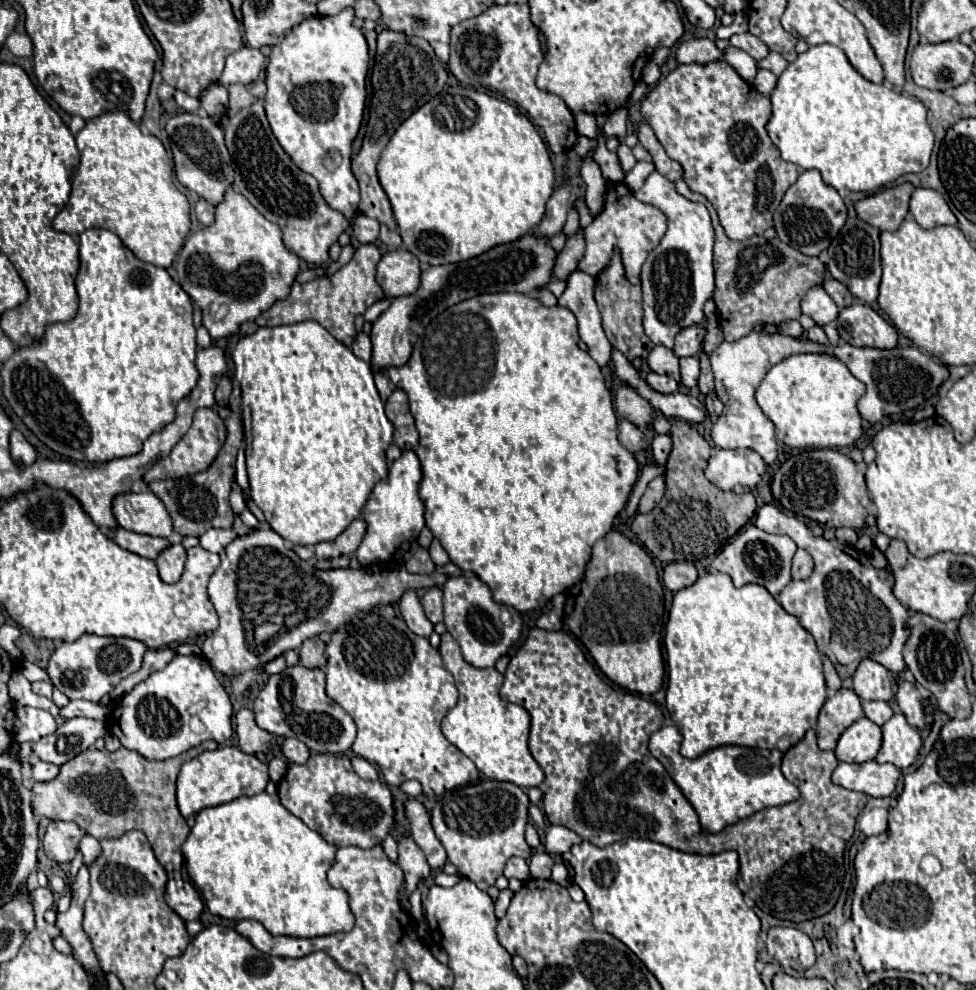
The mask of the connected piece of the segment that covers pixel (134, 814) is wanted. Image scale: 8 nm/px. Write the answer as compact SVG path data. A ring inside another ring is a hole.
M203 742L189 748L197 750L195 754L183 752L169 760L147 760L127 748L119 748L117 752L89 748L63 764L53 780L33 784L33 814L47 820L75 822L81 830L97 840L119 838L129 830L141 830L149 838L157 860L169 874L173 874L177 862L175 858L189 836L189 826L175 802L175 780L183 762L197 756L199 750L215 748L217 742ZM125 786L133 798L131 804L125 804Z

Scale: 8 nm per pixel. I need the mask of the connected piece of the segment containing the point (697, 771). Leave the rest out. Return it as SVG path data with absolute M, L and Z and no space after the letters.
M675 726L659 728L649 740L649 752L665 766L683 796L695 808L703 830L715 834L767 806L789 804L799 798L799 790L781 774L781 750L761 750L745 746L719 746L689 760L679 754L681 734Z

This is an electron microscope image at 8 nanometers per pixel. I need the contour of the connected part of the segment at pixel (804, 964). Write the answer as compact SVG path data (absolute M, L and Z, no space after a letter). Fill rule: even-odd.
M783 926L769 928L765 946L767 952L785 968L789 966L795 968L797 972L803 972L815 964L813 942L805 932L797 928L783 928Z

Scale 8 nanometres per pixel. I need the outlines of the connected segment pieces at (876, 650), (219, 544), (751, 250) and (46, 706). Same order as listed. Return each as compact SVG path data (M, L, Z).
M765 504L763 508L757 510L755 526L763 528L765 532L791 536L799 548L807 550L813 556L815 570L811 572L811 576L805 580L789 582L779 594L779 602L787 612L795 614L801 620L803 628L807 628L813 634L823 654L827 654L833 660L829 644L837 624L843 624L843 626L851 624L851 638L847 636L849 642L855 640L855 624L857 624L859 658L855 660L855 668L859 660L871 658L881 662L887 670L895 674L905 670L905 660L901 650L907 640L905 622L909 612L893 596L893 590L891 590L893 576L887 570L873 568L873 564L869 562L869 556L865 552L855 550L849 544L841 544L839 540L825 540L823 536L813 536L811 528L803 520L785 514L773 504Z
M212 528L211 530L207 530L199 540L201 540L201 546L203 546L205 550L219 554L219 552L223 552L225 546L227 546L231 540L235 540L235 538L237 538L235 530Z
M681 178L675 182L675 190L691 202L701 202L709 210L713 220L713 230L715 230L713 266L715 266L715 284L717 284L713 300L717 304L719 324L725 334L725 342L735 342L747 336L757 324L777 326L791 318L797 320L803 314L801 312L803 296L813 286L823 284L825 264L817 256L805 256L799 250L791 248L789 244L783 244L779 238L767 240L763 236L753 236L743 242L729 240L723 226L717 220L715 208L705 196L695 194Z
M15 670L15 672L11 674L11 680L9 680L9 696L11 696L11 700L13 700L17 706L43 708L43 710L47 710L49 714L53 714L55 718L59 718L59 708L53 704L53 700L35 694L29 684L31 684L31 682L21 674L21 670Z

